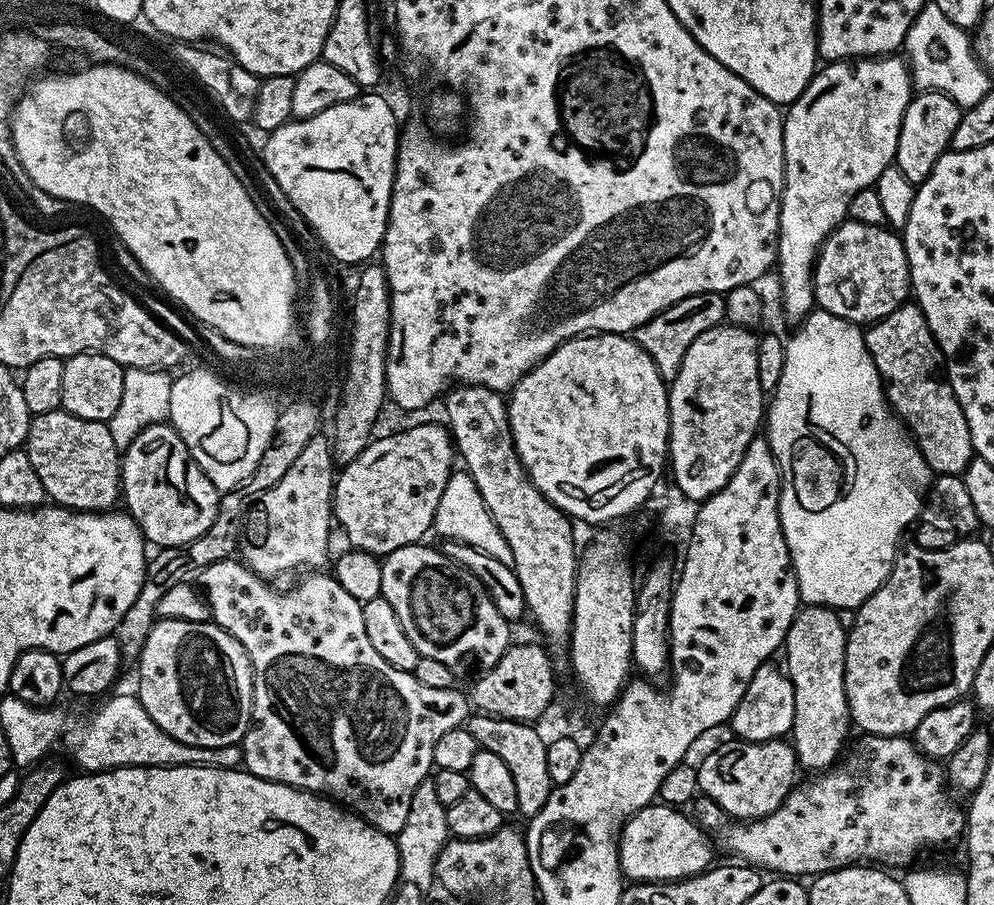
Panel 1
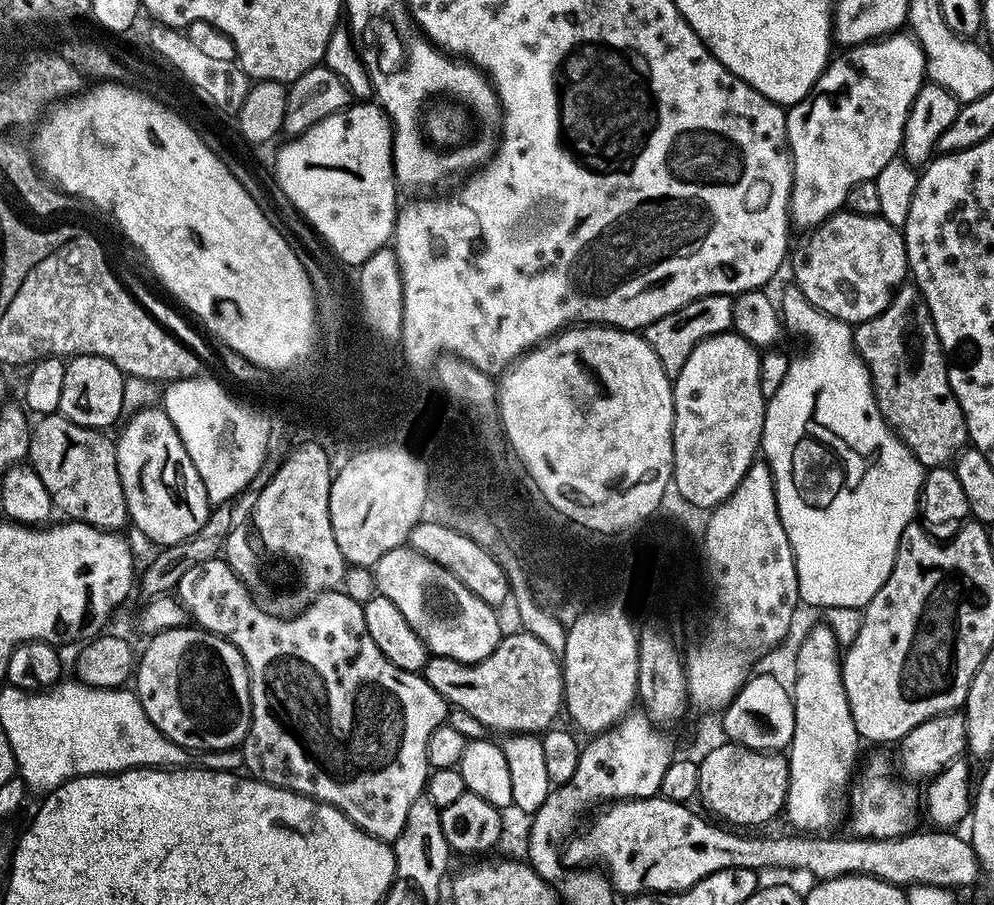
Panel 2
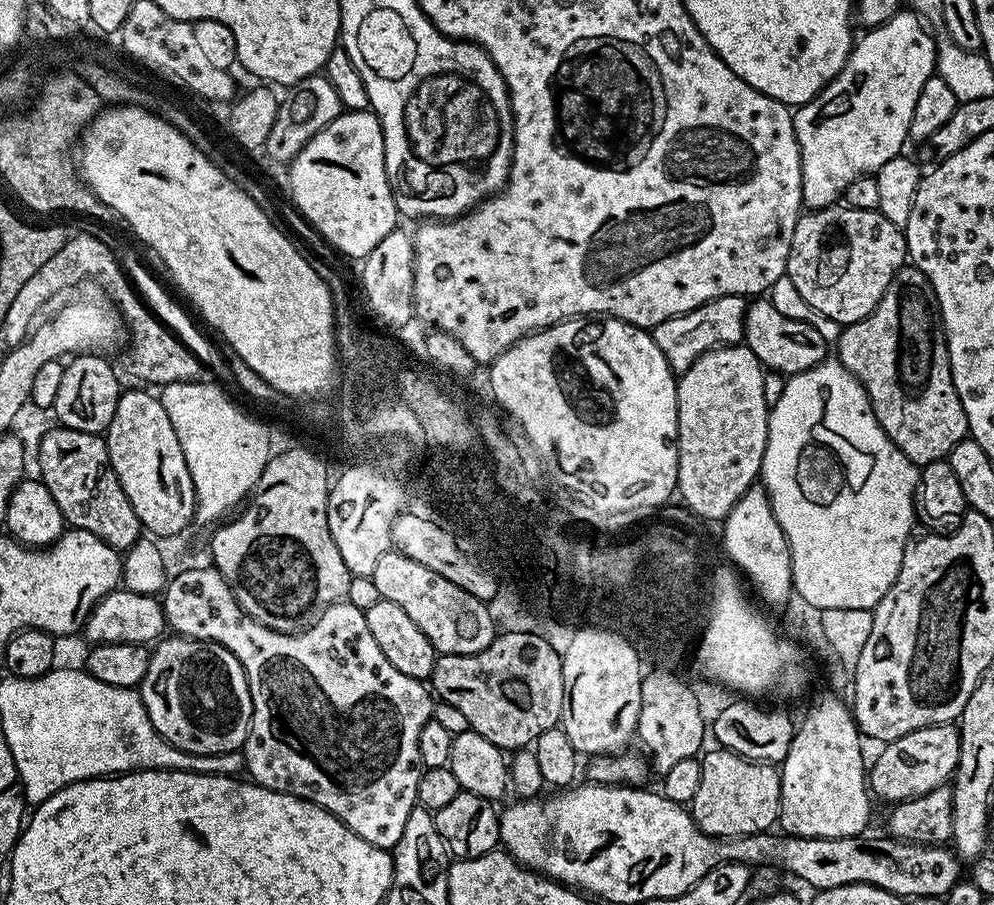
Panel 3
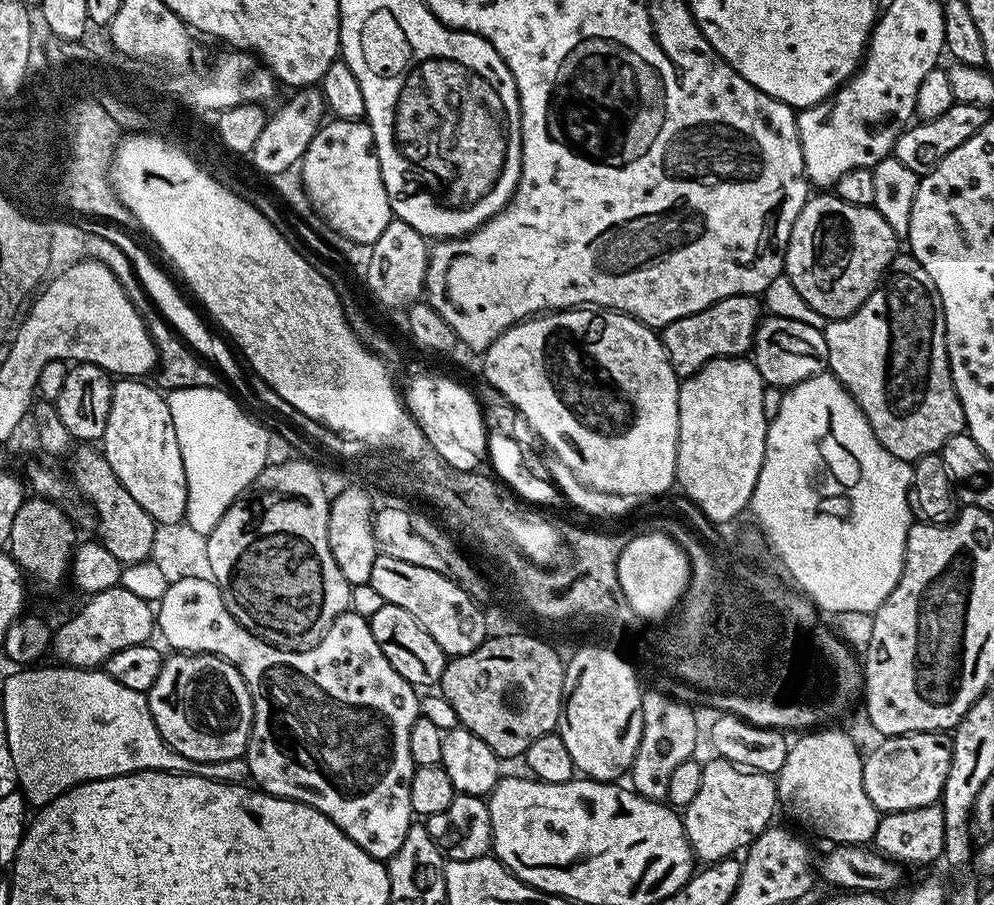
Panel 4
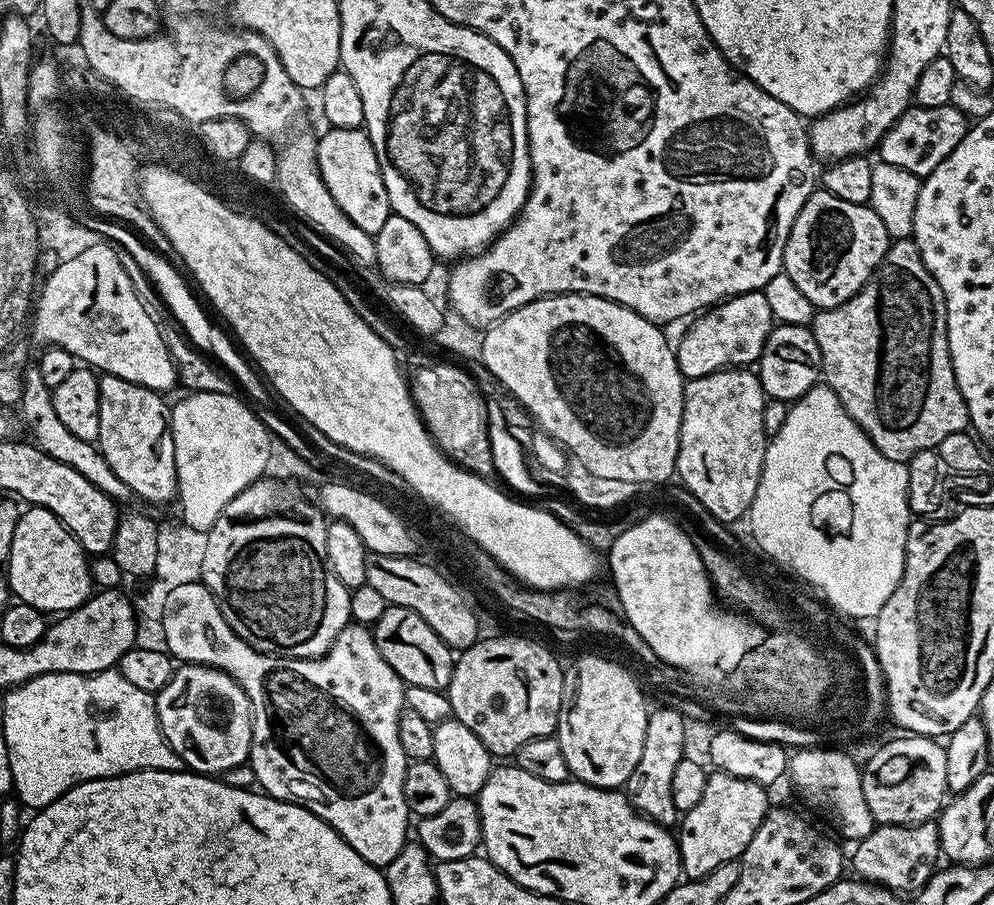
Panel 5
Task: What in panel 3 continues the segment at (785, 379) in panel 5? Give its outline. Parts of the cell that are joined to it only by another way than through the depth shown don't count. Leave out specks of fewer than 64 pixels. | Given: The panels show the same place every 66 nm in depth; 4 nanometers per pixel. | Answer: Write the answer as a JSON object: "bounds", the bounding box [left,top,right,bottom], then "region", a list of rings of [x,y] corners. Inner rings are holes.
{"bounds":[743,298,828,376],"region":[[[756,298],[749,303],[744,315],[743,343],[747,344],[750,350],[754,350],[763,367],[785,376],[805,372],[806,369],[820,364],[828,354],[828,342],[822,338],[818,330],[800,320],[786,318],[775,309],[768,298]]]}

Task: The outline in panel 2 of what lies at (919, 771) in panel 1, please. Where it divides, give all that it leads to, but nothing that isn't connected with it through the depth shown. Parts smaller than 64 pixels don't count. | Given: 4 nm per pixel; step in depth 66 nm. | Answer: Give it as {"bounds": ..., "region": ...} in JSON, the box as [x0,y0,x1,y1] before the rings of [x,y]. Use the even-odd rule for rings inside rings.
{"bounds":[848,756,918,840],"region":[[[872,756],[863,761],[858,775],[850,784],[850,812],[852,817],[848,824],[852,836],[860,836],[864,840],[893,840],[896,836],[905,835],[909,831],[908,819],[912,811],[918,808],[918,792],[907,788],[904,784],[895,784],[891,780],[892,768],[884,756]]]}

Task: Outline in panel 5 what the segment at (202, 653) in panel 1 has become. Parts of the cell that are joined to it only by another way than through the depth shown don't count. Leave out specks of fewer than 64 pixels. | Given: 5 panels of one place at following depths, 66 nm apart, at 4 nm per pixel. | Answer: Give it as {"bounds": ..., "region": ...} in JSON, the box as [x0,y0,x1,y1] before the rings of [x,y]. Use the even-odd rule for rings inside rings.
{"bounds":[155,663,252,778],"region":[[[181,663],[179,667],[173,671],[170,682],[166,682],[166,686],[162,686],[162,690],[155,693],[155,698],[156,713],[158,714],[158,722],[160,723],[162,734],[166,738],[168,745],[172,747],[172,751],[177,752],[183,758],[185,765],[187,765],[191,771],[216,778],[221,774],[228,772],[231,768],[237,768],[240,764],[249,763],[252,755],[252,707],[248,701],[248,695],[241,690],[238,686],[238,682],[234,678],[230,678],[222,670],[218,670],[217,668],[208,668],[204,664]]]}

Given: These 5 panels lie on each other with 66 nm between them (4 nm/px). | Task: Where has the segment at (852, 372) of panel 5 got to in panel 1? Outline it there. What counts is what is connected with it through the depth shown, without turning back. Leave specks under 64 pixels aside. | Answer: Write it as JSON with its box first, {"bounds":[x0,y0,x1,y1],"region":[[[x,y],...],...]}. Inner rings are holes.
{"bounds":[864,302,974,476],"region":[[[915,302],[902,304],[892,314],[873,323],[864,332],[864,341],[866,350],[870,350],[870,358],[874,358],[880,381],[884,384],[884,396],[915,440],[916,449],[922,454],[928,469],[936,476],[963,476],[974,458],[970,426],[966,426],[966,414],[962,414],[962,406],[958,406],[958,398],[948,384],[944,353],[940,351],[940,343],[934,338],[920,305]]]}

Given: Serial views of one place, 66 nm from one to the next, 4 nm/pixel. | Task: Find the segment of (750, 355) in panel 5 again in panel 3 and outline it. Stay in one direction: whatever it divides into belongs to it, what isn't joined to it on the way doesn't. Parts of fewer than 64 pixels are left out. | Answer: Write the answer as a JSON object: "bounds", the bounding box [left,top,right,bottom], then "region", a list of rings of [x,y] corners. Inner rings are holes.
{"bounds":[651,296,749,373],"region":[[[719,296],[686,314],[678,314],[674,318],[666,318],[666,322],[658,322],[658,326],[651,329],[652,337],[658,350],[662,350],[662,358],[666,358],[672,373],[690,370],[692,363],[710,350],[741,343],[748,305],[749,301],[743,296]]]}

